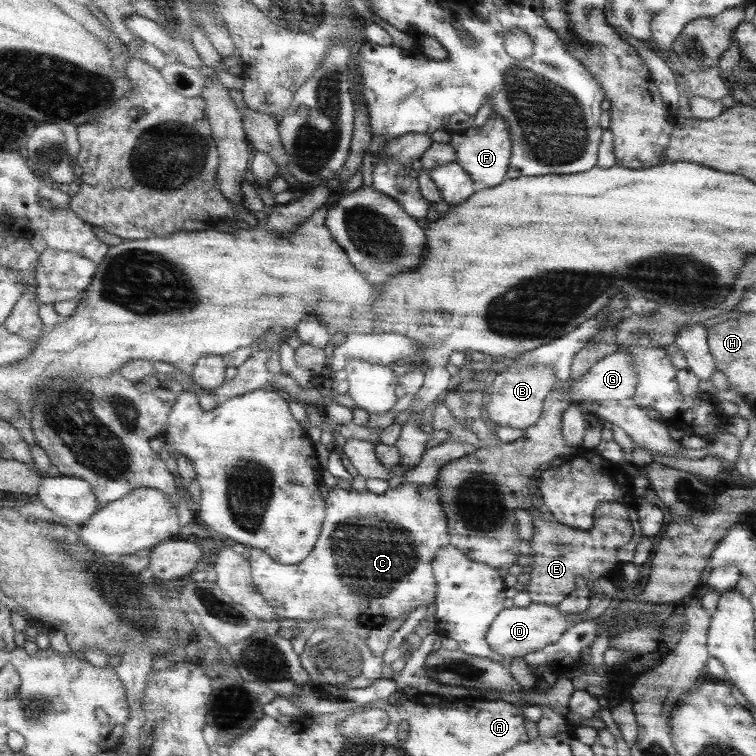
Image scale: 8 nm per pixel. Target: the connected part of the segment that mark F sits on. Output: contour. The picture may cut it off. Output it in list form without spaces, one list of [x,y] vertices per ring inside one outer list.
[[[491,113],[480,127],[461,127],[458,131],[450,131],[447,144],[454,148],[454,161],[471,177],[473,182],[483,182],[487,187],[497,186],[504,178],[509,166],[511,139],[509,129],[503,118]]]

